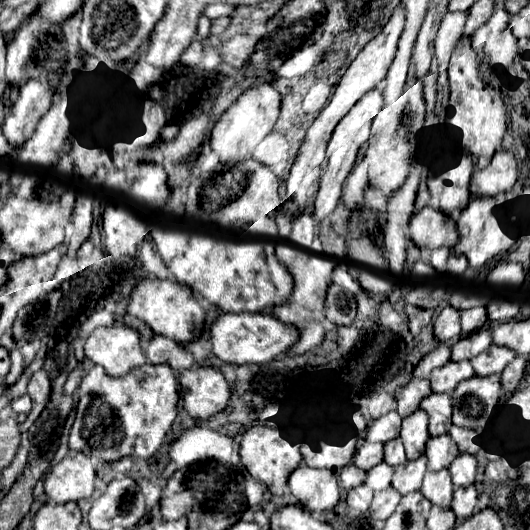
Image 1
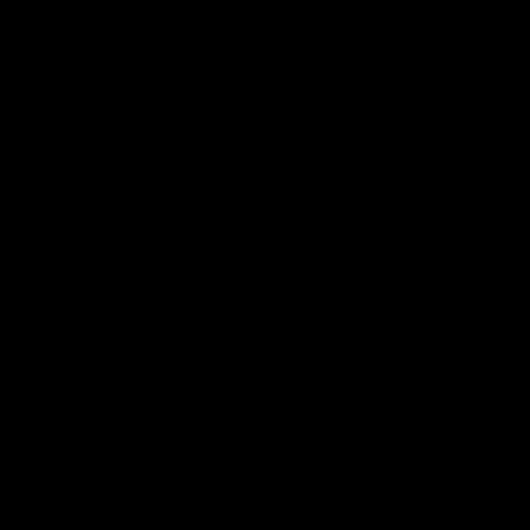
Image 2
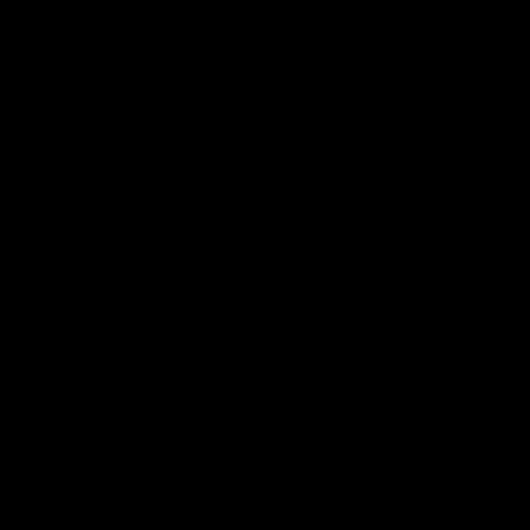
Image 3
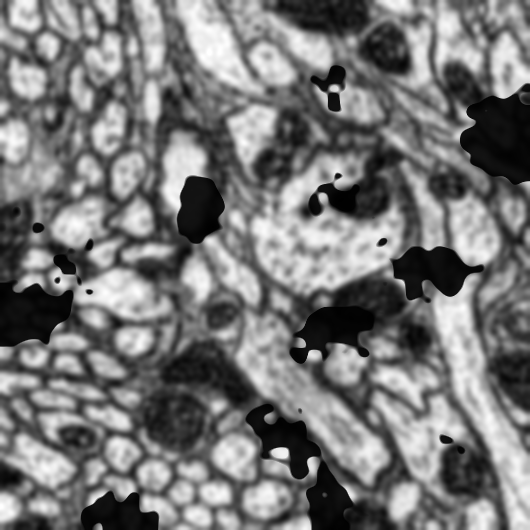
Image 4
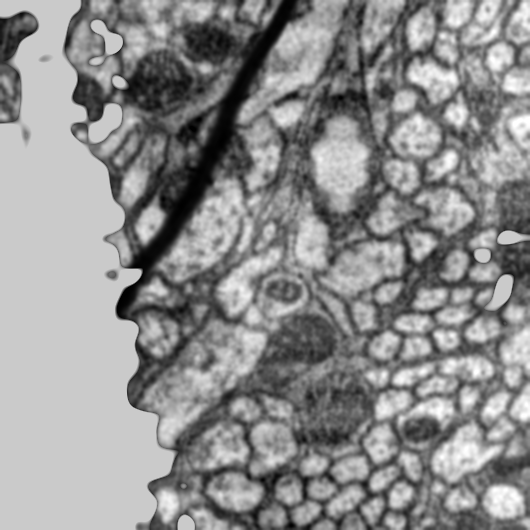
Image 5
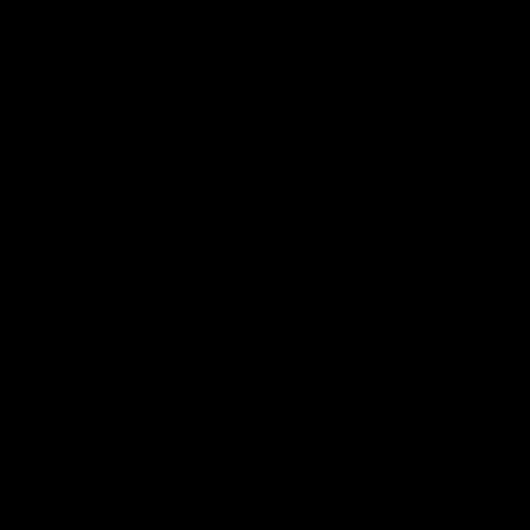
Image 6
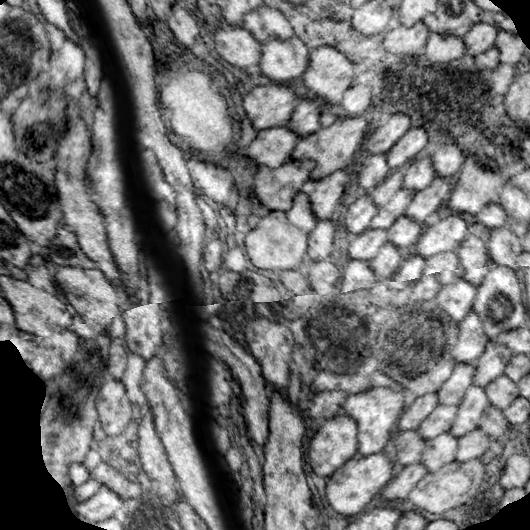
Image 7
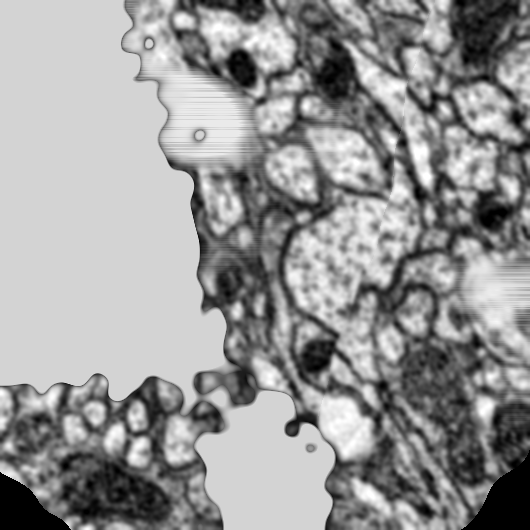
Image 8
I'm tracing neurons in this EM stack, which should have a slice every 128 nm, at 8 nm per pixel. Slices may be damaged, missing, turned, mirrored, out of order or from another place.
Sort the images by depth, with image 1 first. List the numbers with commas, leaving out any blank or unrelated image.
1, 4, 5, 7, 8

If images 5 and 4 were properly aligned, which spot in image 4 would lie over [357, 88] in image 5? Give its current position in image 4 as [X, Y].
[164, 75]

